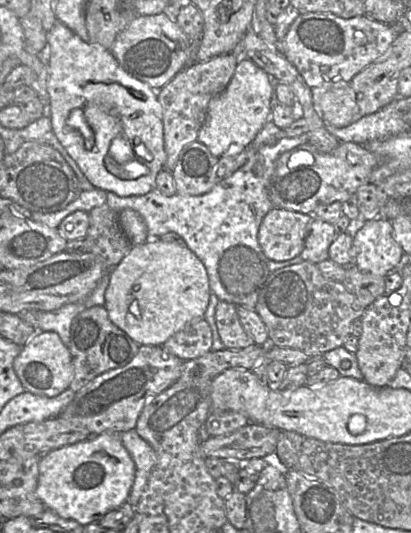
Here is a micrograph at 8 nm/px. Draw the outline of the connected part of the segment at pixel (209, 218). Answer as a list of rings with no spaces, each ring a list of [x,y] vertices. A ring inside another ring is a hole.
[[[269,119],[253,140],[248,161],[232,175],[220,179],[203,195],[176,193],[173,196],[165,196],[155,187],[147,194],[139,196],[122,197],[107,192],[107,204],[117,213],[123,209],[138,212],[146,223],[148,241],[169,232],[178,234],[204,265],[211,293],[220,301],[253,311],[262,286],[270,275],[269,260],[259,245],[258,231],[263,218],[273,208],[269,187],[276,162],[283,153],[309,143],[307,133],[275,139],[280,130]],[[257,161],[261,161],[265,166],[262,176],[253,172]]]

